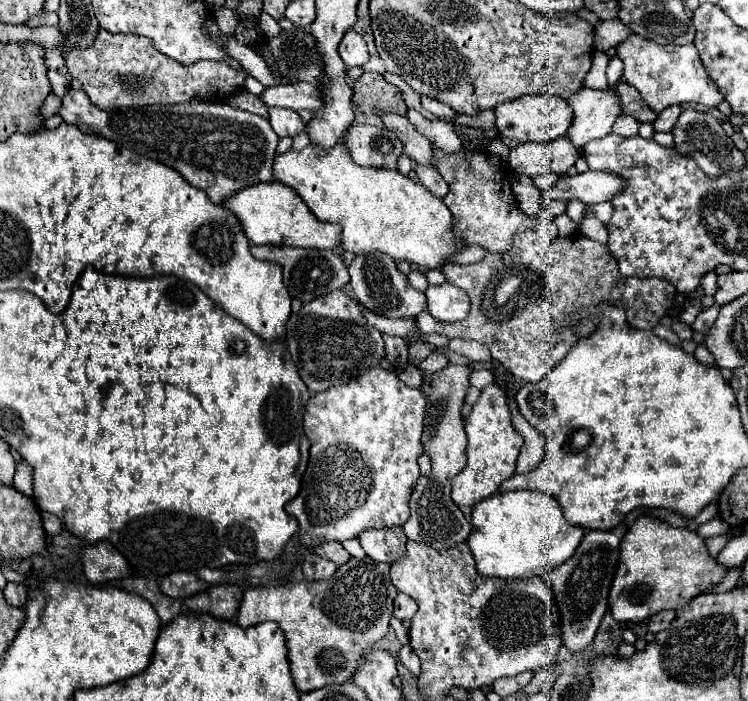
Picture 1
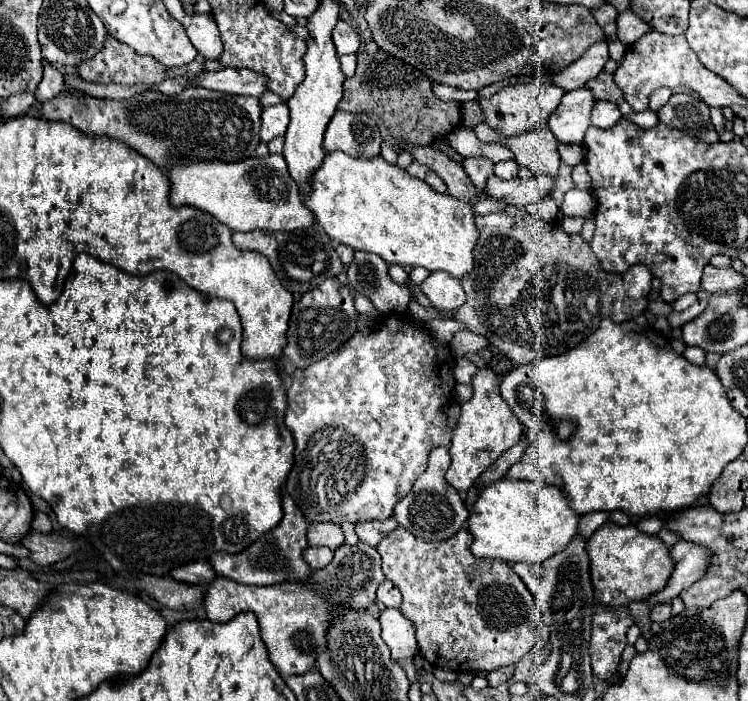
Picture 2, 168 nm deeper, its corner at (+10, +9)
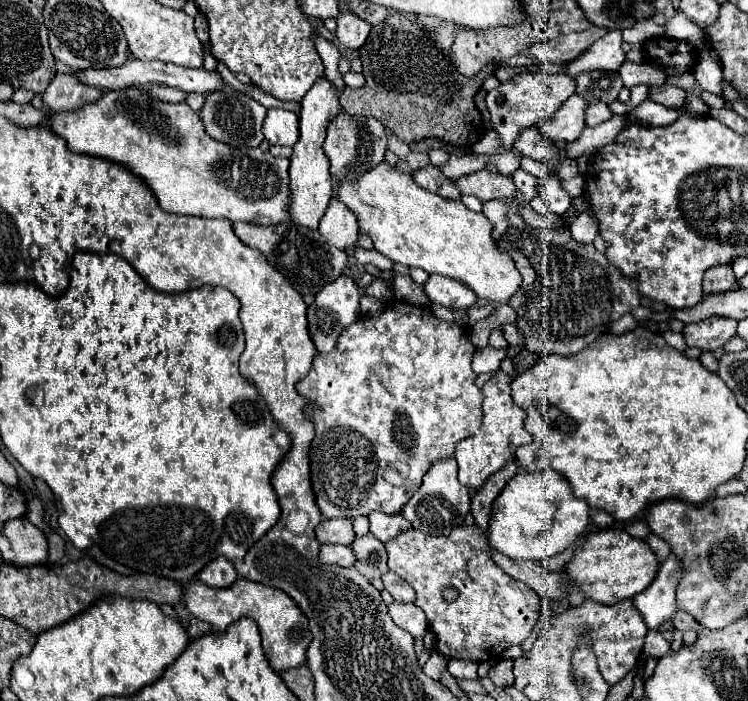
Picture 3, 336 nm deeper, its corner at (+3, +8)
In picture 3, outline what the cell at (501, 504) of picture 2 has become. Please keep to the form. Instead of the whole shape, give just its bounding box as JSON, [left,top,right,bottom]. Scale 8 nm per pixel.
[487,469,589,561]

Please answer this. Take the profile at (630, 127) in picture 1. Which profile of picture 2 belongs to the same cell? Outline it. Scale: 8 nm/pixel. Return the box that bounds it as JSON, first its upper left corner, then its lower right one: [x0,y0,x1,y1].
[592,102,622,128]

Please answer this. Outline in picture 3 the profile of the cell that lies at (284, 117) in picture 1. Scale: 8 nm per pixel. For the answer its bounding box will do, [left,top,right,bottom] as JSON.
[263,109,299,147]

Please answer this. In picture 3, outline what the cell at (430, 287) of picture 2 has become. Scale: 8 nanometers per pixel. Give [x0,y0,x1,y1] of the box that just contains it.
[423,277,477,309]

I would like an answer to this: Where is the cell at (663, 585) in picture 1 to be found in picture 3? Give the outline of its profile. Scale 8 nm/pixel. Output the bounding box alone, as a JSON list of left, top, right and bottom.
[567,529,657,605]

